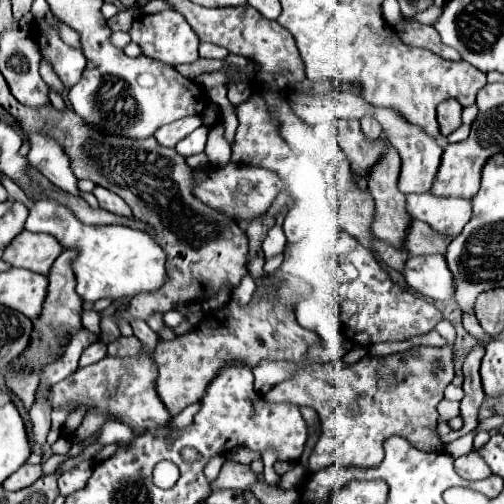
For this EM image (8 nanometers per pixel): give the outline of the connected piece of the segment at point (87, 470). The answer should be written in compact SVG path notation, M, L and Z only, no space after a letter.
M83 460L79 466L67 470L67 472L61 472L61 476L57 478L57 484L59 484L59 494L67 496L75 490L81 490L85 484L87 484L87 478L91 476L91 468L93 468L93 462L91 460Z

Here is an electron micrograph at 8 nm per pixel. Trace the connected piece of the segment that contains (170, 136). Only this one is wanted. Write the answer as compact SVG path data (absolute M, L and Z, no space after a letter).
M187 116L183 120L177 120L173 124L165 124L161 126L157 132L155 132L155 138L161 146L167 146L167 148L175 148L175 144L179 140L183 140L185 136L189 136L195 128L199 128L203 122L199 116Z

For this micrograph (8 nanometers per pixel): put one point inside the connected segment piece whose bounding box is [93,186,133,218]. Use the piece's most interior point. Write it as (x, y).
(107, 200)

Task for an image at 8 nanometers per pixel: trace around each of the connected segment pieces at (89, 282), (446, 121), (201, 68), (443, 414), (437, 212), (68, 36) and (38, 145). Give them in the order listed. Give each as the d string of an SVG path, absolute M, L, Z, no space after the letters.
M39 200L29 212L25 222L29 232L47 232L53 234L65 248L75 248L77 256L71 266L77 278L77 294L85 302L97 302L101 298L133 298L141 292L153 292L165 282L165 252L163 248L149 238L147 232L123 226L87 226L79 222L65 206L59 206L51 200Z
M443 100L437 106L437 122L441 136L449 136L461 126L461 104L457 100Z
M199 58L191 64L181 64L176 66L176 70L190 80L195 79L202 73L209 73L222 70L225 67L224 60Z
M441 400L437 406L439 418L441 420L451 420L455 416L459 416L459 402L449 402L449 400Z
M427 192L407 194L405 198L409 216L429 224L445 238L455 238L471 218L471 202L463 198L435 198Z
M61 24L59 32L61 32L61 38L63 38L63 42L67 42L69 46L75 46L75 48L81 48L79 34L77 34L75 30L71 30L71 26L67 26L67 24Z
M31 134L29 140L31 140L31 152L27 160L57 188L79 196L81 190L77 186L77 178L71 172L69 158L67 154L63 154L61 146L43 134Z

